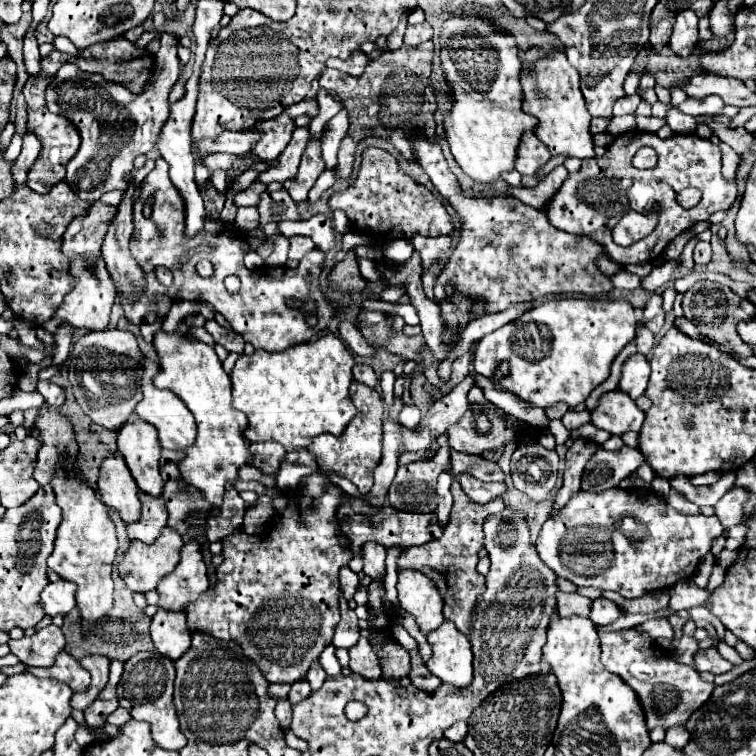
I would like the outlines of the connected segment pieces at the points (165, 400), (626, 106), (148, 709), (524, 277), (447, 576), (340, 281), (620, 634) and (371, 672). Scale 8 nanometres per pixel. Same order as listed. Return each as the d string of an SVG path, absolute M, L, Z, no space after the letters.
M145 358L141 361L141 365L143 365L144 370L142 376L143 385L141 385L143 399L135 407L135 415L157 429L159 443L161 443L163 449L183 449L183 447L189 447L193 443L195 433L197 433L193 415L189 413L189 409L185 409L185 405L181 405L181 401L177 401L177 397L173 397L173 393L169 393L165 389L157 389L153 385L153 377L159 372L159 365L156 362Z
M635 93L635 95L627 95L625 99L621 99L621 101L615 103L613 113L615 113L615 115L629 115L629 113L633 113L633 111L637 109L639 101L641 101L641 97L639 97L637 93Z
M157 651L137 653L123 667L123 675L117 685L117 699L119 699L119 705L127 709L135 721L147 721L151 725L153 741L159 747L181 751L187 739L179 731L179 721L173 707L173 681L175 681L173 661L169 661L167 657L161 657Z
M417 135L413 147L439 195L445 197L461 217L461 237L439 275L441 285L451 281L463 297L485 299L487 313L505 311L511 305L547 295L581 293L599 297L613 289L611 275L605 275L597 267L597 257L607 255L603 245L589 237L555 229L543 211L523 205L513 197L465 197L457 177L447 167L439 143L425 141L425 137Z
M453 479L451 494L453 496L451 521L445 527L441 539L429 541L419 547L407 547L405 553L397 559L397 567L411 567L411 569L419 569L421 573L427 573L427 577L435 581L443 597L445 617L449 617L461 633L469 635L469 613L473 611L473 601L477 601L483 589L483 575L475 571L477 553L483 549L483 521L489 513L501 511L505 503L499 497L485 505L473 503L469 495L461 489L461 483L457 479Z
M349 251L347 257L333 269L333 273L329 275L329 283L339 291L361 291L367 287L367 281L359 273L353 251Z
M635 629L601 633L601 663L605 665L605 669L619 675L637 691L645 709L649 729L657 725L671 727L667 729L665 743L673 747L685 747L685 743L689 743L689 731L683 725L699 707L707 703L715 689L713 683L705 683L699 673L689 665L667 661L665 653L657 647L657 643L647 633L637 633Z
M361 637L351 649L349 649L349 667L353 673L361 673L363 677L369 679L377 679L381 677L381 665L379 665L379 657L375 655L371 643L367 637Z

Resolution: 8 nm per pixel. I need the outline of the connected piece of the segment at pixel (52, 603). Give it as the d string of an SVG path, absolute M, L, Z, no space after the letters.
M57 581L57 583L49 583L43 593L41 593L41 601L43 601L43 609L47 615L55 617L55 615L67 615L73 607L75 607L75 589L77 585L71 581Z

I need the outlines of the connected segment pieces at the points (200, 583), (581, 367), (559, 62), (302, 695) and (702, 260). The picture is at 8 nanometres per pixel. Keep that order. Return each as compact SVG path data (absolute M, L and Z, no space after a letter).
M189 541L181 549L177 569L157 583L159 607L167 611L183 611L189 601L195 601L207 587L207 563L203 559L203 545Z
M561 299L545 301L505 327L485 335L475 347L473 367L477 373L489 377L495 385L515 393L523 401L531 401L537 407L549 407L553 403L567 403L571 409L583 403L589 393L601 385L611 371L611 363L617 353L635 337L637 317L627 301L605 299Z
M551 53L539 59L531 67L523 67L521 71L522 109L525 113L539 119L535 127L535 135L549 143L549 151L559 155L565 153L567 157L589 159L595 157L593 153L593 135L589 133L591 115L585 109L585 99L579 89L579 73L567 61L565 53Z
M297 681L297 685L293 685L291 691L289 691L289 701L291 701L291 705L297 705L299 701L307 699L309 695L311 695L309 683L307 681Z
M699 241L693 249L693 259L697 265L707 265L711 261L711 245L705 241Z

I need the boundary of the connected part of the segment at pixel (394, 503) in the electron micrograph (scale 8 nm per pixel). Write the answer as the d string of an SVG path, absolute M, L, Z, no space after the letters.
M449 447L439 449L431 461L415 461L397 469L397 475L389 487L387 503L399 511L431 513L437 509L435 487L437 477L443 471L437 465L449 463Z

